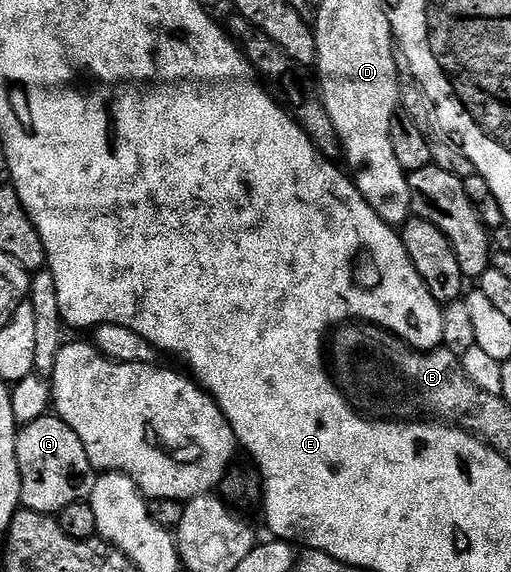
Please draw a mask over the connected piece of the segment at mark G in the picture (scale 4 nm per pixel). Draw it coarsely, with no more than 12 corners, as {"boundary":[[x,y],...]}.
{"boundary":[[45,415],[16,435],[23,508],[91,498],[82,439]]}

